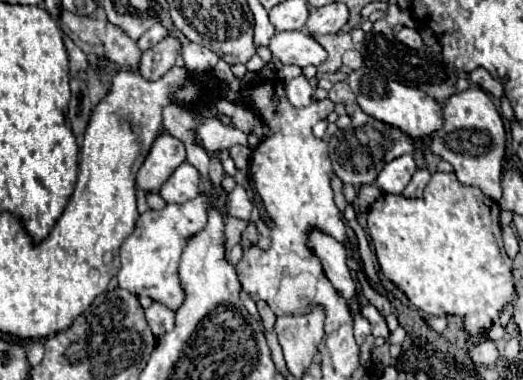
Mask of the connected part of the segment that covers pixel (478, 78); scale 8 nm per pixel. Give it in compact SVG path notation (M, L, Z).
M476 69L470 73L470 81L480 85L486 93L492 93L496 99L502 99L504 97L504 87L498 79L494 79L486 69Z

